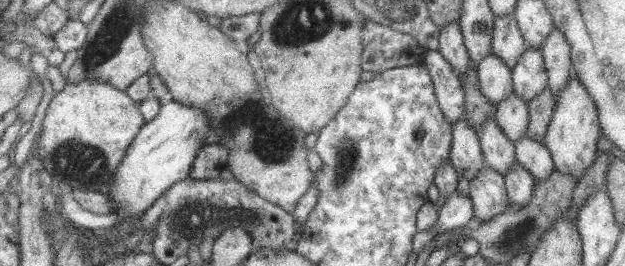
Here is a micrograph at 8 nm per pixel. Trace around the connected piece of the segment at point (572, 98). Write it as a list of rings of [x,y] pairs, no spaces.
[[[574,74],[566,82],[564,90],[556,97],[557,102],[554,106],[552,121],[548,124],[548,130],[544,136],[544,145],[552,154],[556,170],[564,174],[574,174],[576,179],[580,179],[586,174],[586,170],[592,167],[598,155],[598,138],[602,135],[598,121],[598,108],[590,92]]]

